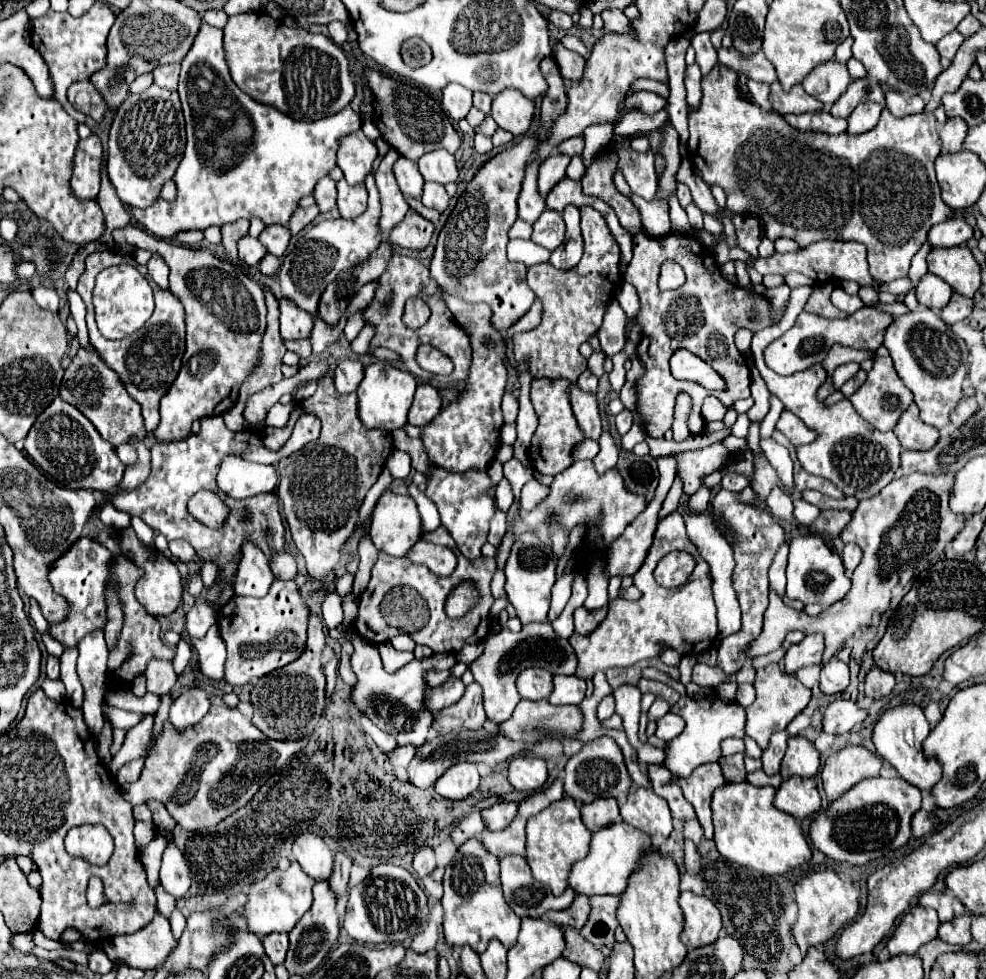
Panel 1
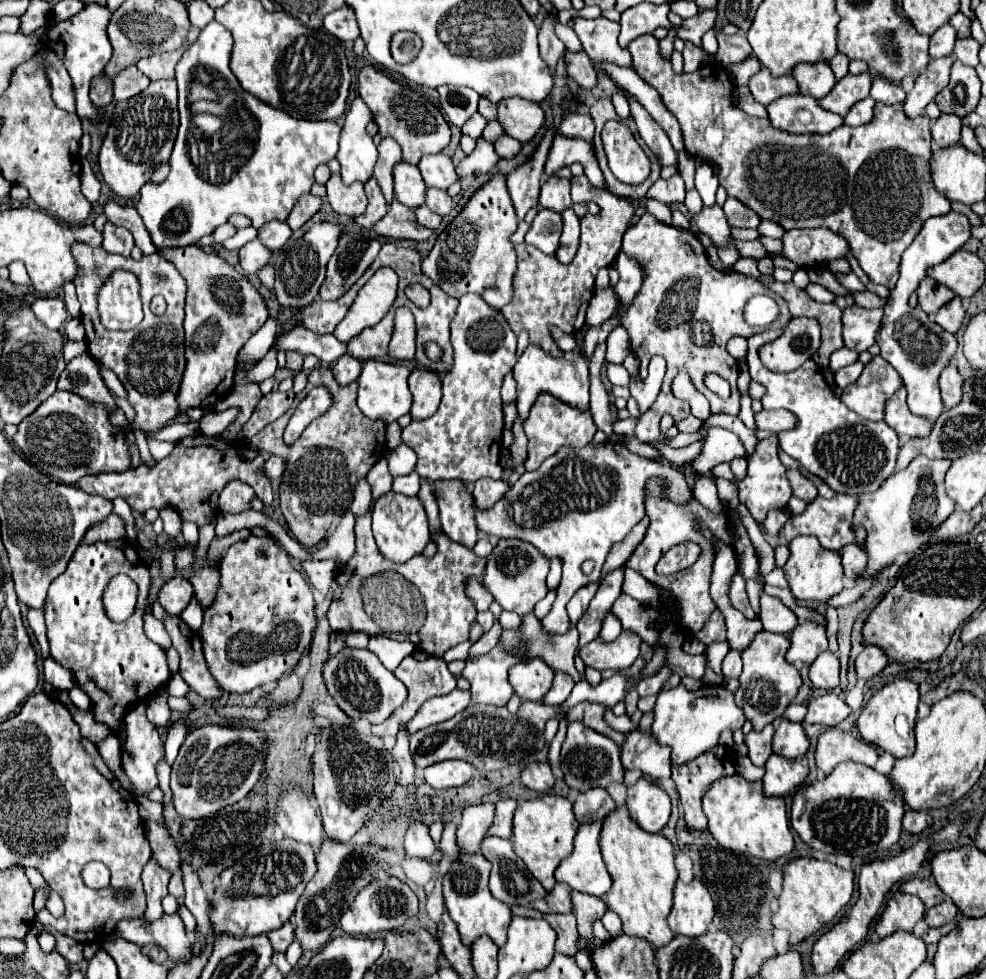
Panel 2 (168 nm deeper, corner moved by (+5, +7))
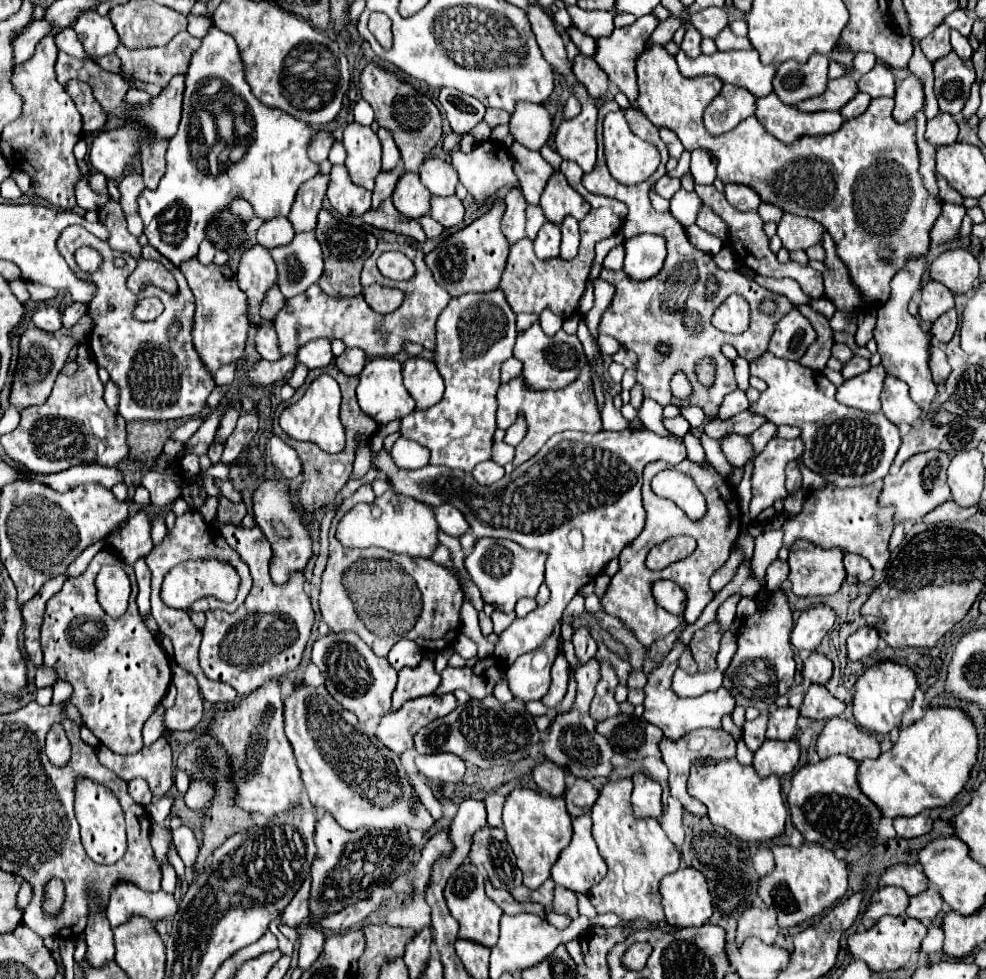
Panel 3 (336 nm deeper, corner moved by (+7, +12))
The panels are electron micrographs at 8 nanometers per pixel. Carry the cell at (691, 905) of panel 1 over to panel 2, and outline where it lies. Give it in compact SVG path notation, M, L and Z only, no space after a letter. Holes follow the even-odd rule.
M700 880L684 884L676 882L674 906L668 916L668 924L674 934L682 936L702 936L714 918L714 902Z

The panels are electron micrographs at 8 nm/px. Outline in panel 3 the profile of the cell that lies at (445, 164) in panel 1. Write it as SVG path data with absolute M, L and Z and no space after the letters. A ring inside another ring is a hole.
M438 157L426 159L424 165L420 167L420 179L430 189L432 195L448 197L456 193L458 175L454 167L444 159L438 159Z

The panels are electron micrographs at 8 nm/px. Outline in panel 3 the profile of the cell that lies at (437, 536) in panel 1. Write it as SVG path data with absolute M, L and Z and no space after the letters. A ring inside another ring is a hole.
M362 485L336 509L330 527L330 557L322 573L320 613L332 631L354 631L378 655L386 657L398 639L412 639L422 651L440 651L454 643L460 629L462 591L456 577L430 559L390 553L386 549L346 549L336 541L336 523L360 501L372 501L374 491Z

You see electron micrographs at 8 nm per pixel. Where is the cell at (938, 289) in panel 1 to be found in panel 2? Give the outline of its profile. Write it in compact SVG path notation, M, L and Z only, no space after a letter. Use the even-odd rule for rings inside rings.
M926 276L922 280L922 284L918 284L916 294L918 294L918 304L922 306L922 310L926 314L936 314L938 308L942 308L944 304L948 304L950 298L954 298L954 294L950 292L950 288L938 284L930 276Z

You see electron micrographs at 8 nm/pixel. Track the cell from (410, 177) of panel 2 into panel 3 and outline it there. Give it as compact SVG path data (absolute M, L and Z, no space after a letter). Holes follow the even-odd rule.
M404 173L394 189L392 201L404 217L420 219L430 213L430 197L432 193L420 183L418 173Z

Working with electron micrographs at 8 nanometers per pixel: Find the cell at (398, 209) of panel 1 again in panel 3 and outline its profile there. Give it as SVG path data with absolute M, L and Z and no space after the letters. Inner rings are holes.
M380 127L378 137L380 137L380 143L382 143L382 169L390 171L400 163L400 151L398 151L398 147L396 147L388 129Z

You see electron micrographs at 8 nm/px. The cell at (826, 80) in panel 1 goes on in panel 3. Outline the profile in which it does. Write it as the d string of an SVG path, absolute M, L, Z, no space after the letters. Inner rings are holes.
M812 55L806 63L784 61L776 69L776 81L772 81L774 93L786 105L796 105L804 99L822 95L828 83L828 57Z

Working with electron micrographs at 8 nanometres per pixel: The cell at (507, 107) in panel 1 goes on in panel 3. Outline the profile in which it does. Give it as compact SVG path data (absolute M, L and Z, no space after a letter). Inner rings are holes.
M518 103L510 121L510 131L518 143L540 151L552 135L552 117L544 105Z

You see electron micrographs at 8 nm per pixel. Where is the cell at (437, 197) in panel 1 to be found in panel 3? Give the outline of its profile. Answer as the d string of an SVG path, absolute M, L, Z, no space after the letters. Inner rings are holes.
M432 197L430 215L446 229L458 227L464 221L464 205L458 197Z

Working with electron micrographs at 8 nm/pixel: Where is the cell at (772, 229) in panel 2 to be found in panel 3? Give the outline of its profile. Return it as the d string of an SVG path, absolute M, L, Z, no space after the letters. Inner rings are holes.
M760 203L758 213L760 213L760 217L762 217L764 221L774 221L774 223L778 223L784 211L780 211L780 207L776 207L776 205L772 205L772 203Z

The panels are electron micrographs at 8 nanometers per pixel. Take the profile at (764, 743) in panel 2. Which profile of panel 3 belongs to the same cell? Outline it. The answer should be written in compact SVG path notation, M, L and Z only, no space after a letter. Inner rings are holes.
M760 715L760 717L756 717L754 721L746 721L744 723L744 743L748 745L748 749L750 751L756 751L760 745L762 745L762 741L766 739L764 737L764 733L766 733L766 723L768 723L768 715Z

